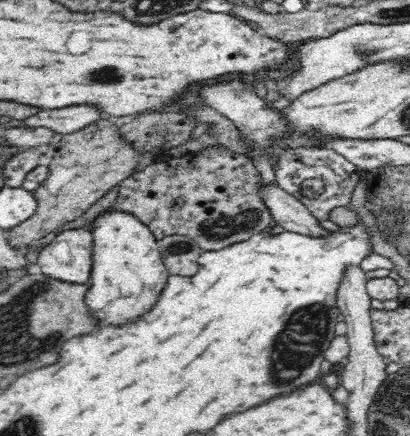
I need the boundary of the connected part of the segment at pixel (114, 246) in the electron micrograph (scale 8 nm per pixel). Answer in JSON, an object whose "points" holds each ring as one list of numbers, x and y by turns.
{"points":[[110,213,96,218,92,269,84,303,92,315,106,325,126,325,148,313,158,301,171,276,158,251,157,239,134,215]]}

